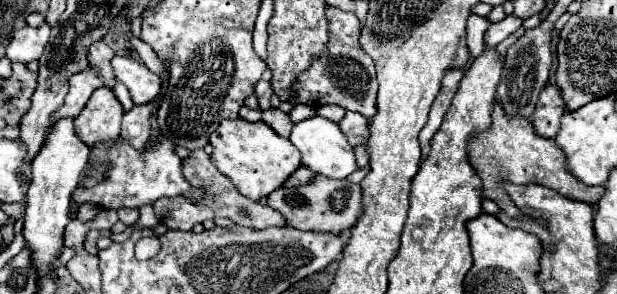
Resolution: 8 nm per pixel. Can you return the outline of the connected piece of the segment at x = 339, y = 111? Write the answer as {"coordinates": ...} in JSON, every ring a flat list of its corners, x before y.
{"coordinates":[[324,105,324,107,320,107,318,111,316,111,320,117,326,117,326,119,330,119,330,121,340,121,342,117,344,117,344,109,342,107,336,107,336,105]]}

